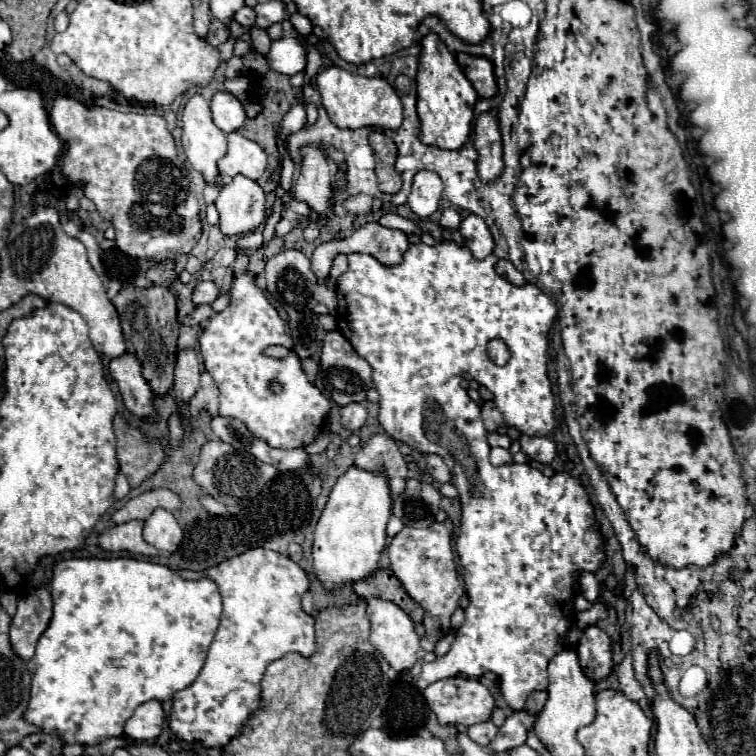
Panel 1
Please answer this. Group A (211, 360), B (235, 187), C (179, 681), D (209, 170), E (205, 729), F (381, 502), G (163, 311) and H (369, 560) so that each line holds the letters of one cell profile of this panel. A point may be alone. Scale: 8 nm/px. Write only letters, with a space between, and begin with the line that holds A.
A
B
C
D
E
F H
G

